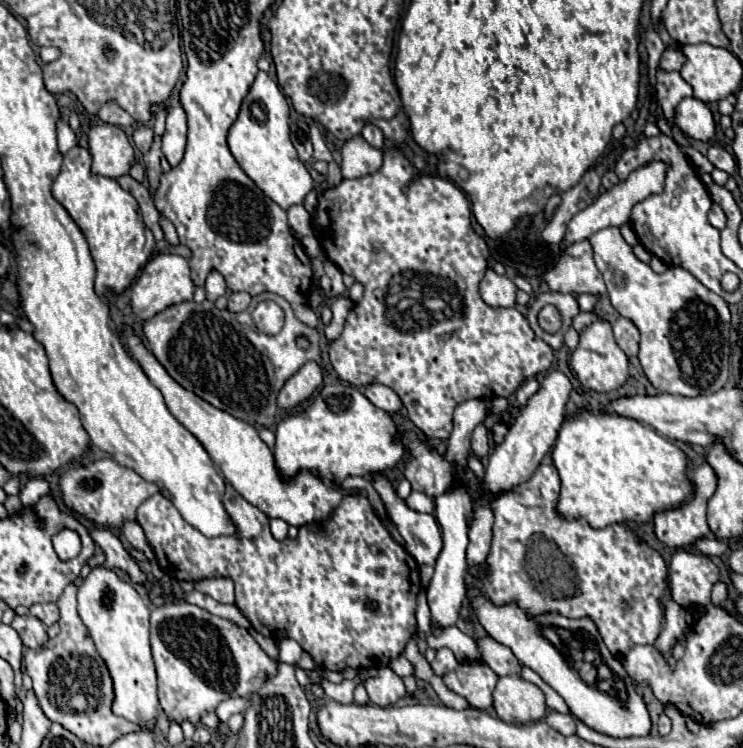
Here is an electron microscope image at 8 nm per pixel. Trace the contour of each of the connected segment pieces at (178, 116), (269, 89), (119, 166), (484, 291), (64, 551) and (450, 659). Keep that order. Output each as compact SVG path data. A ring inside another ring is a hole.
M172 106L166 118L166 130L162 136L162 152L170 166L176 166L186 148L186 112L182 106Z
M258 72L254 84L250 86L248 96L242 102L240 114L228 132L230 152L236 158L236 162L240 164L240 168L282 210L288 210L294 204L304 204L306 196L312 190L318 196L322 196L322 190L314 184L306 164L298 158L298 152L290 142L290 128L288 128L290 116L288 116L288 112L290 112L290 106L286 102L286 96L282 94L280 86L266 72ZM252 104L260 104L260 108L266 114L264 122L260 122L252 116L252 112L250 112Z
M112 124L92 126L88 134L88 146L92 152L92 172L106 178L120 178L130 172L134 164L134 148L122 128Z
M488 270L480 282L480 296L492 308L510 308L516 304L516 286L508 276Z
M62 528L58 534L54 534L52 544L54 544L56 554L62 560L70 560L70 558L78 556L78 552L80 552L80 536L70 528Z
M440 648L440 650L436 652L436 660L434 660L434 664L432 664L432 670L434 670L438 676L454 670L456 666L458 666L458 660L454 658L454 654L452 654L450 648Z

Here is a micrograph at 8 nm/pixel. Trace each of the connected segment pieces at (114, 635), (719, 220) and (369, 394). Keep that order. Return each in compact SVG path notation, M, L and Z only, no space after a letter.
M96 566L78 588L78 614L112 674L114 714L130 722L144 724L144 728L152 732L158 712L158 698L156 672L148 640L150 608L146 600L132 588L132 584L118 578L114 570L106 566Z
M716 204L712 206L708 220L710 220L710 224L712 224L714 228L718 228L718 230L722 230L722 228L724 228L724 224L726 224L726 216L724 216L722 208L720 208L720 206L716 206Z
M370 384L370 386L366 386L364 394L366 394L366 398L374 406L378 406L380 410L384 410L388 414L394 414L394 412L400 412L402 410L400 396L392 388L388 388L384 384Z

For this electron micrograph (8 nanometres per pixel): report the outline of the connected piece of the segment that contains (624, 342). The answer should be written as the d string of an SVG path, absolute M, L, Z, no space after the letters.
M618 316L618 320L614 322L614 338L618 342L618 346L628 354L628 356L636 356L638 354L638 340L640 340L640 332L634 326L632 320Z

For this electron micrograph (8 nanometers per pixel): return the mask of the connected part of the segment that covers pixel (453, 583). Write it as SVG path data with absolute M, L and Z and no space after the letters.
M446 492L446 496L438 496L436 500L436 520L442 528L442 538L444 538L444 548L436 560L434 566L434 576L430 580L430 586L426 590L428 594L428 606L430 606L430 624L432 628L450 628L456 624L458 616L460 616L460 608L462 602L466 598L466 548L468 548L468 522L466 516L470 514L472 508L472 500L470 500L470 492Z

